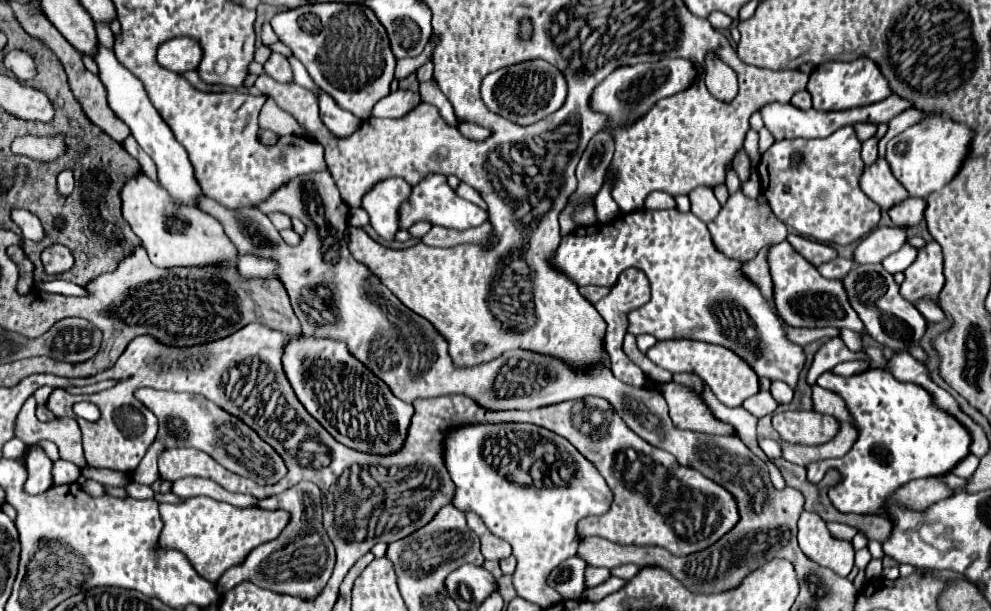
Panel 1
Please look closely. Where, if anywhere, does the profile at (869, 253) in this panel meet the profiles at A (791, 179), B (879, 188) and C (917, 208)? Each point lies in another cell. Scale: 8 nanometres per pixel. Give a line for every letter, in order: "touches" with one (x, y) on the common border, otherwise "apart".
A: touches (868, 233)
B: apart
C: touches (901, 226)

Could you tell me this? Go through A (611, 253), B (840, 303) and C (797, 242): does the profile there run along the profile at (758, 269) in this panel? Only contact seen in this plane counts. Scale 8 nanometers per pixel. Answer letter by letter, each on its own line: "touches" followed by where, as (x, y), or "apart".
A: touches (756, 285)
B: touches (769, 274)
C: apart

